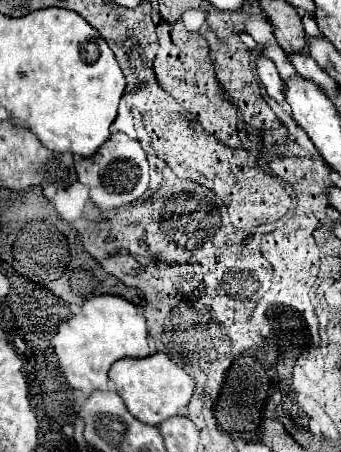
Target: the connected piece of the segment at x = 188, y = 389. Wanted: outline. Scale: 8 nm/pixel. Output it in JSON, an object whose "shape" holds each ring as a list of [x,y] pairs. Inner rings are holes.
{"shape":[[[155,352],[145,358],[121,358],[109,370],[109,380],[115,392],[123,398],[129,412],[145,424],[161,424],[163,420],[177,416],[179,408],[185,408],[195,392],[195,380],[177,364],[169,360],[165,352]]]}

